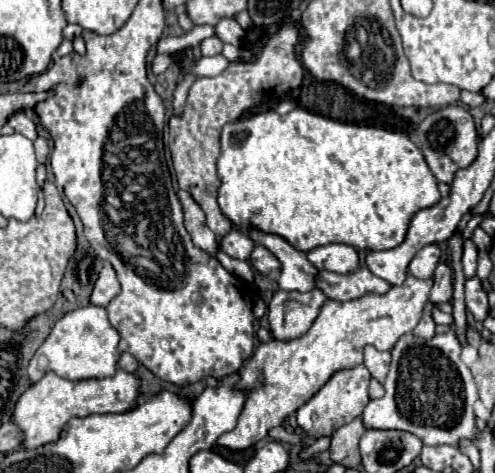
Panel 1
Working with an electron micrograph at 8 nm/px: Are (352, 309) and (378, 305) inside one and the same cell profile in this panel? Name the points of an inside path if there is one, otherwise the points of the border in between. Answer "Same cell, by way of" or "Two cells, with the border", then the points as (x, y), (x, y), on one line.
Same cell, by way of (365, 304)

